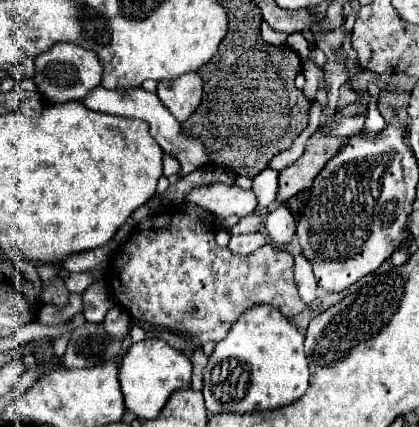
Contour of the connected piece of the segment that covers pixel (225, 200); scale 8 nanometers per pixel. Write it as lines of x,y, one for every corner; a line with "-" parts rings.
211,183
187,193
185,201
209,209
217,217
245,217
257,207
253,189
241,189
235,183

